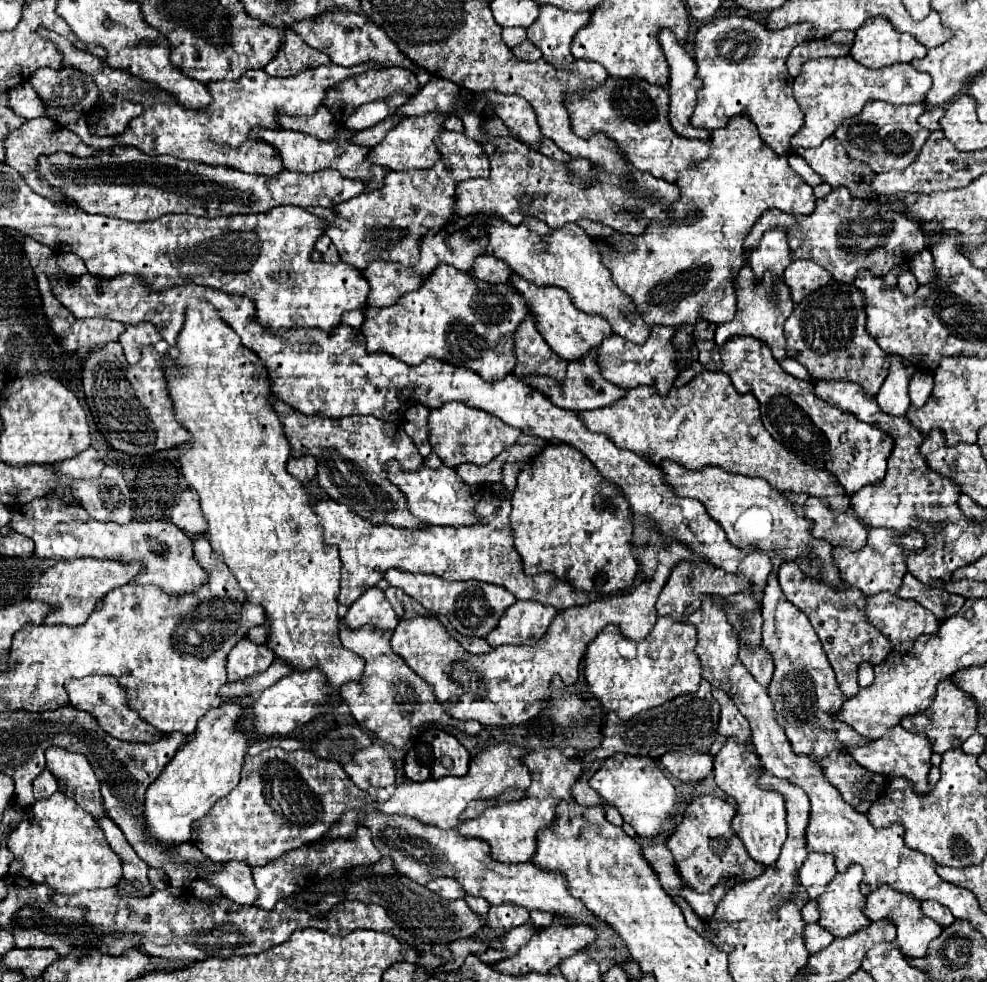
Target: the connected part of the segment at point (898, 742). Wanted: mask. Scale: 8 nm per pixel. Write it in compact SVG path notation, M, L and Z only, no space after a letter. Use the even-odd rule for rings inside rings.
M894 726L886 732L884 738L872 740L864 746L848 746L846 752L864 768L870 772L882 774L886 778L896 778L904 776L914 782L916 792L930 792L930 786L926 784L928 780L928 770L930 770L930 756L932 756L932 744L924 734L914 734L910 730L904 730L902 726Z

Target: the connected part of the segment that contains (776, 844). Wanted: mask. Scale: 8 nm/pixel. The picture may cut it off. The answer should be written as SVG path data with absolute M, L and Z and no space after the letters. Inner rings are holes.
M730 736L722 750L714 756L714 780L718 788L736 800L736 816L732 820L734 832L740 836L754 860L762 862L764 866L774 866L780 846L786 840L786 802L782 794L758 786L760 774L760 756L748 742L738 742L734 736Z

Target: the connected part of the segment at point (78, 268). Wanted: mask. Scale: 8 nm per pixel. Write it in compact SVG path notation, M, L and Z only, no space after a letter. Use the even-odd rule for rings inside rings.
M62 252L58 254L58 266L64 274L70 274L70 276L82 276L86 274L86 266L82 262L80 256L72 254L72 252Z

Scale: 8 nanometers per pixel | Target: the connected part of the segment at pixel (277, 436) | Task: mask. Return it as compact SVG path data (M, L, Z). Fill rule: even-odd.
M192 298L188 300L188 308L186 308L186 320L184 326L176 338L176 348L178 348L178 356L176 358L166 358L164 362L164 372L166 372L166 384L168 384L168 396L174 404L174 414L176 420L190 432L192 440L188 442L188 446L184 448L182 456L180 456L180 464L182 464L182 474L188 482L188 486L200 496L200 506L202 506L202 514L208 520L208 530L204 532L204 536L210 540L210 546L214 550L214 554L228 566L228 570L232 570L232 576L238 580L240 590L246 594L246 600L250 600L252 604L260 604L266 612L266 626L268 626L268 642L266 646L276 654L278 660L282 660L286 666L290 666L292 670L312 670L318 668L324 676L326 676L326 684L338 692L344 684L348 682L360 682L362 680L362 672L364 672L364 660L360 656L356 656L354 652L346 650L340 642L338 636L338 626L340 626L340 614L338 614L338 590L340 590L340 556L338 556L338 548L330 546L324 542L324 532L318 520L318 514L314 512L314 504L310 502L310 494L306 490L306 486L288 474L286 470L286 462L290 458L290 442L286 440L284 432L282 432L282 424L278 418L278 412L272 406L272 398L276 398L276 394L272 392L272 380L268 378L268 372L262 364L262 360L256 356L256 352L248 350L246 346L242 346L240 336L218 316L218 310L200 298Z

